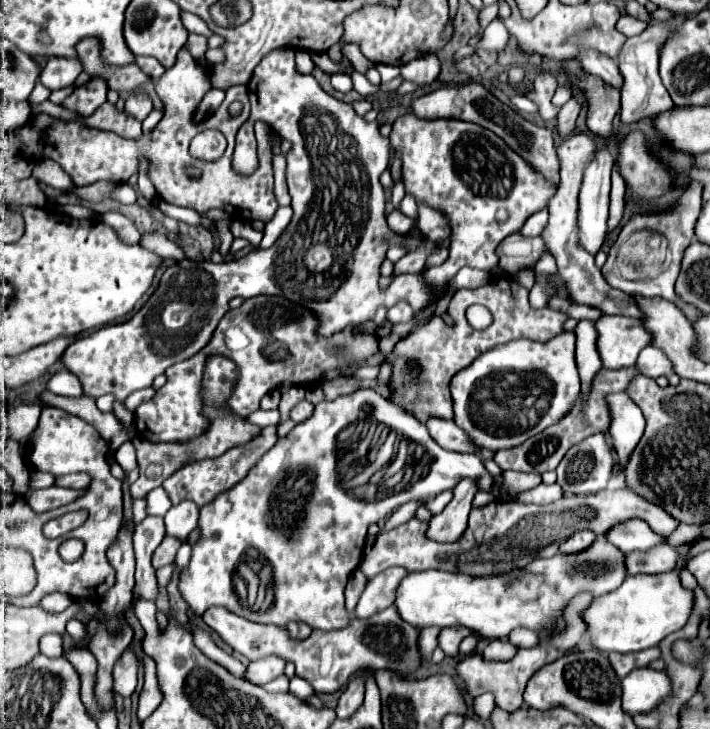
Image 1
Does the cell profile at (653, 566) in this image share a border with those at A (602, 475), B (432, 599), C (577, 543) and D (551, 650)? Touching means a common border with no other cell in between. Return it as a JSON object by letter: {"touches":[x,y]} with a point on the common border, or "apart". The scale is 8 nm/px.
{"A":"apart","B":{"touches":[624,565]},"C":"apart","D":"apart"}

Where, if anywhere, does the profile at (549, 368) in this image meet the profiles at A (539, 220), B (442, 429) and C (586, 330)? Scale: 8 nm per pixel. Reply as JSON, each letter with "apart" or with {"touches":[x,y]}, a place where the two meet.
{"A":"apart","B":{"touches":[471,437]},"C":{"touches":[576,363]}}

